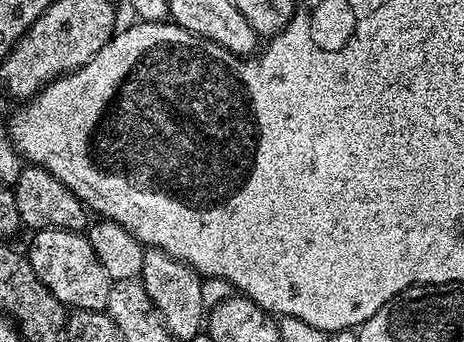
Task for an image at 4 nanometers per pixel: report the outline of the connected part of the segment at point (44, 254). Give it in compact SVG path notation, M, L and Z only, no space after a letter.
M37 229L31 234L32 246L26 249L28 262L34 267L38 279L62 303L79 309L107 310L112 280L106 275L106 267L98 263L94 247L90 247L84 233L58 231L57 229Z

